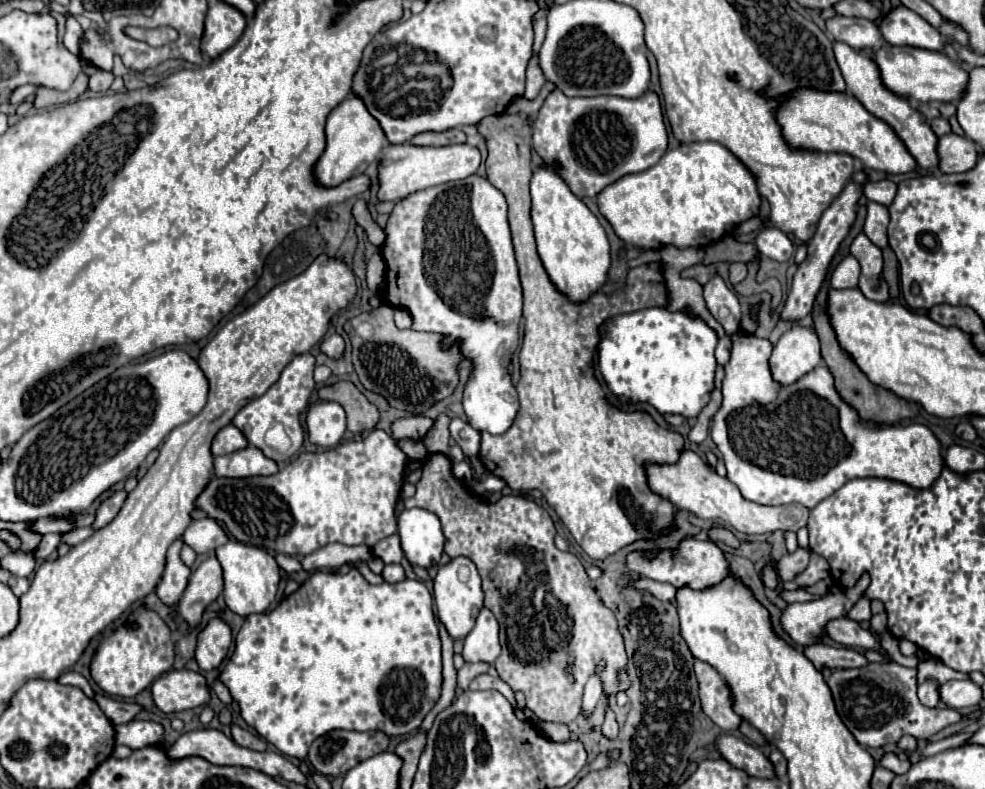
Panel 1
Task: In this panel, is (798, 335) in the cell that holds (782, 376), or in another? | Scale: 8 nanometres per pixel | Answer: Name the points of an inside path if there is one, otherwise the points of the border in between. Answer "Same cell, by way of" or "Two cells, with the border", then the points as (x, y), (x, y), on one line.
Same cell, by way of (797, 353)

